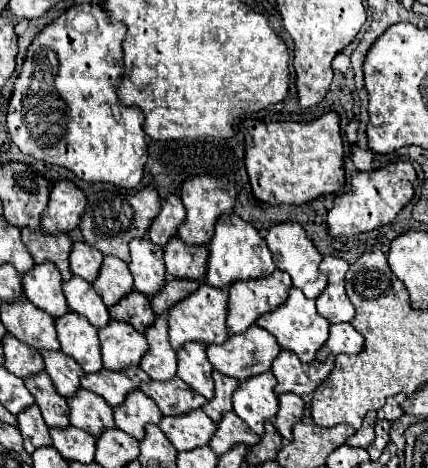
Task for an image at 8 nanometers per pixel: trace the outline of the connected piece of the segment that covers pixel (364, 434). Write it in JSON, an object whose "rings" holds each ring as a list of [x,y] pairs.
{"rings":[[[376,413],[366,415],[362,427],[354,435],[350,435],[350,439],[346,443],[350,447],[362,447],[362,449],[366,449],[374,441],[374,423],[376,423]]]}

